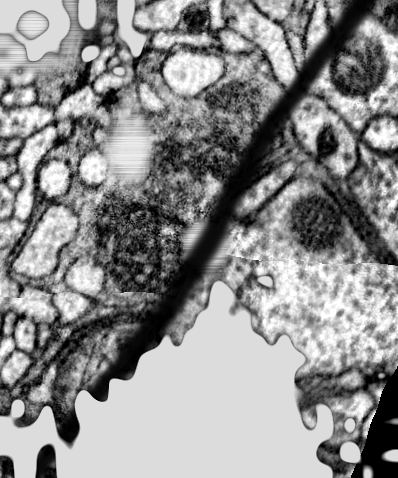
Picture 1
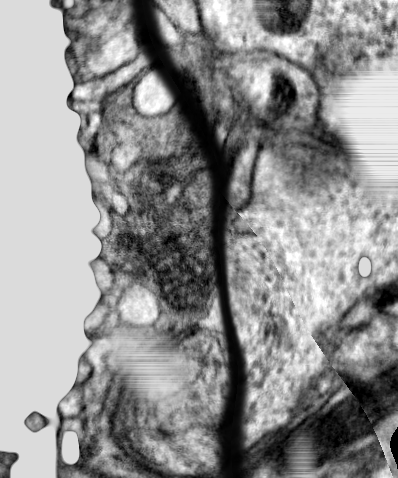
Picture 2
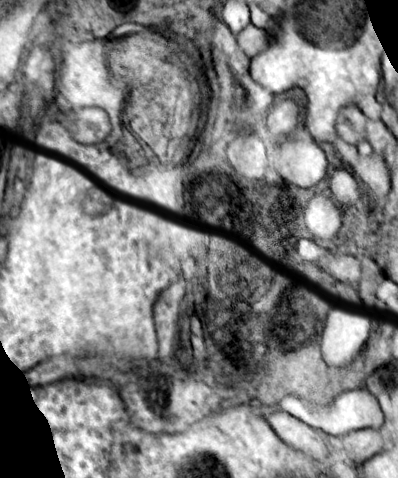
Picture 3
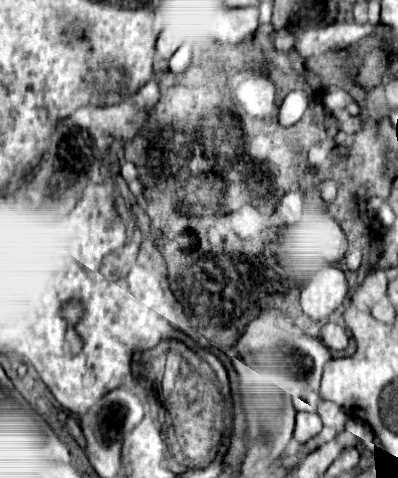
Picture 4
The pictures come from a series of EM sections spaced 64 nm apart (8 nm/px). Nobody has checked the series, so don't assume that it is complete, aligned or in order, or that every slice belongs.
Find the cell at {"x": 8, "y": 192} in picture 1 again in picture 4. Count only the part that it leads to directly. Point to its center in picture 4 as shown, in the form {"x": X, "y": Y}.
{"x": 382, "y": 312}

